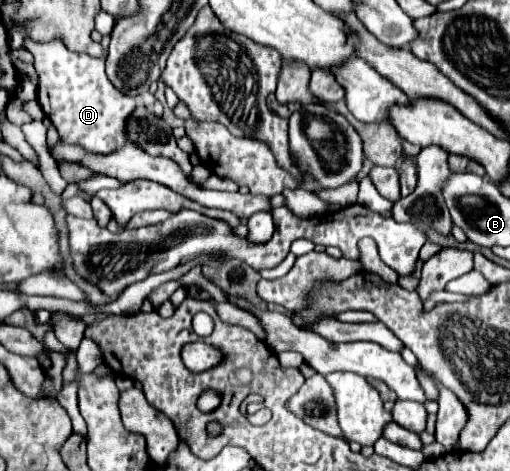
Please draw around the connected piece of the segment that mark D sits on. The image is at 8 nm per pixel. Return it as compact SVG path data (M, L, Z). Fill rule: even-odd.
M60 40L48 44L26 42L34 56L34 68L40 76L38 102L66 144L80 144L88 152L110 154L126 142L126 120L136 100L120 94L104 72L104 58L70 52Z

